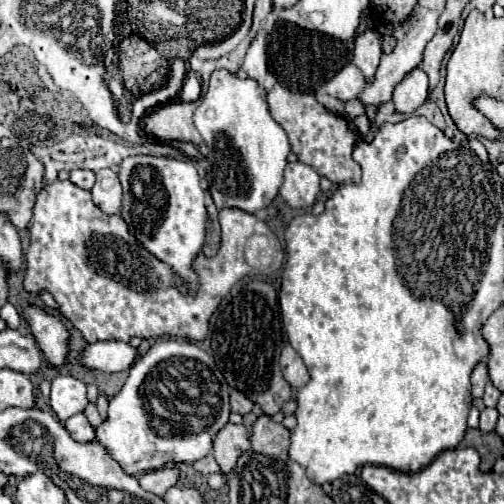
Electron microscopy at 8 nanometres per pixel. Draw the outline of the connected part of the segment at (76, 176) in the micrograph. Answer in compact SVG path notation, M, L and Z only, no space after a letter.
M73 169L71 171L71 181L81 187L81 189L91 189L95 183L95 173L87 169Z

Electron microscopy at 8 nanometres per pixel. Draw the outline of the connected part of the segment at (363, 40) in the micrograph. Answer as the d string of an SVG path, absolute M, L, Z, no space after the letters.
M367 29L355 39L355 51L353 51L353 63L363 71L365 79L371 81L377 67L379 59L383 55L383 35L377 33L375 29Z

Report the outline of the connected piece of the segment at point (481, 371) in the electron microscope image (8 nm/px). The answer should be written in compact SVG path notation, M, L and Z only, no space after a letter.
M479 363L479 365L475 367L473 375L471 375L471 385L473 385L471 393L473 393L473 397L483 397L483 387L485 387L487 379L489 379L489 375L487 375L487 365L485 365L485 363Z

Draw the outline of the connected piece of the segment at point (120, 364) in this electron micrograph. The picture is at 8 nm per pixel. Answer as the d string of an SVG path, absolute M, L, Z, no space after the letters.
M97 341L85 345L79 355L79 361L87 369L117 373L129 369L137 361L137 357L137 349L125 341Z

